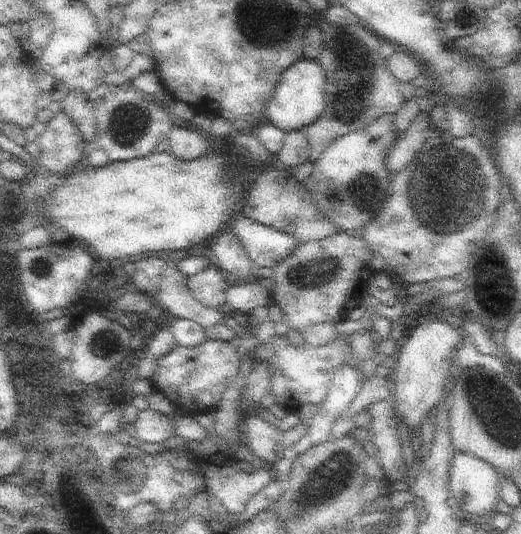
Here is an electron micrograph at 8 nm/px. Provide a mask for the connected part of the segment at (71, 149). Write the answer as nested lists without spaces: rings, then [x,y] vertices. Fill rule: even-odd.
[[[62,111],[40,128],[37,144],[41,153],[31,167],[59,176],[68,175],[74,170],[85,145],[77,125]]]

